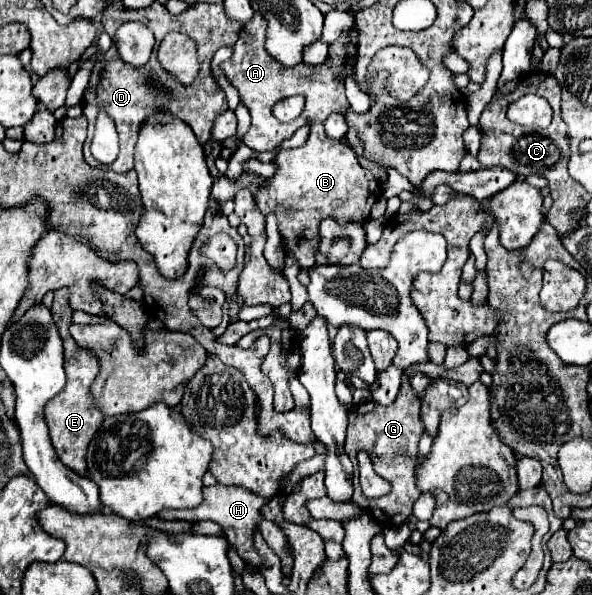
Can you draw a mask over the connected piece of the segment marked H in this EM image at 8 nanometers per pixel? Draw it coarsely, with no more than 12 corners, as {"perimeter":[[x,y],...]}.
{"perimeter":[[217,483],[197,509],[161,511],[169,521],[211,521],[245,563],[263,559],[253,539],[269,499]]}

